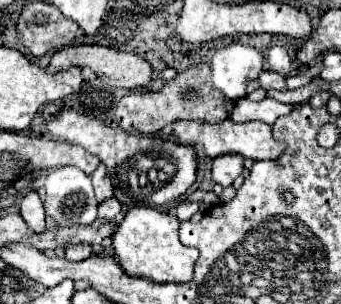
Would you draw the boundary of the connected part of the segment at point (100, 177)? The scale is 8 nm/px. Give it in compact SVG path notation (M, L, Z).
M100 165L94 173L92 173L92 183L94 183L94 191L96 191L96 199L102 203L104 199L112 197L112 183L110 177L106 175L106 167Z

